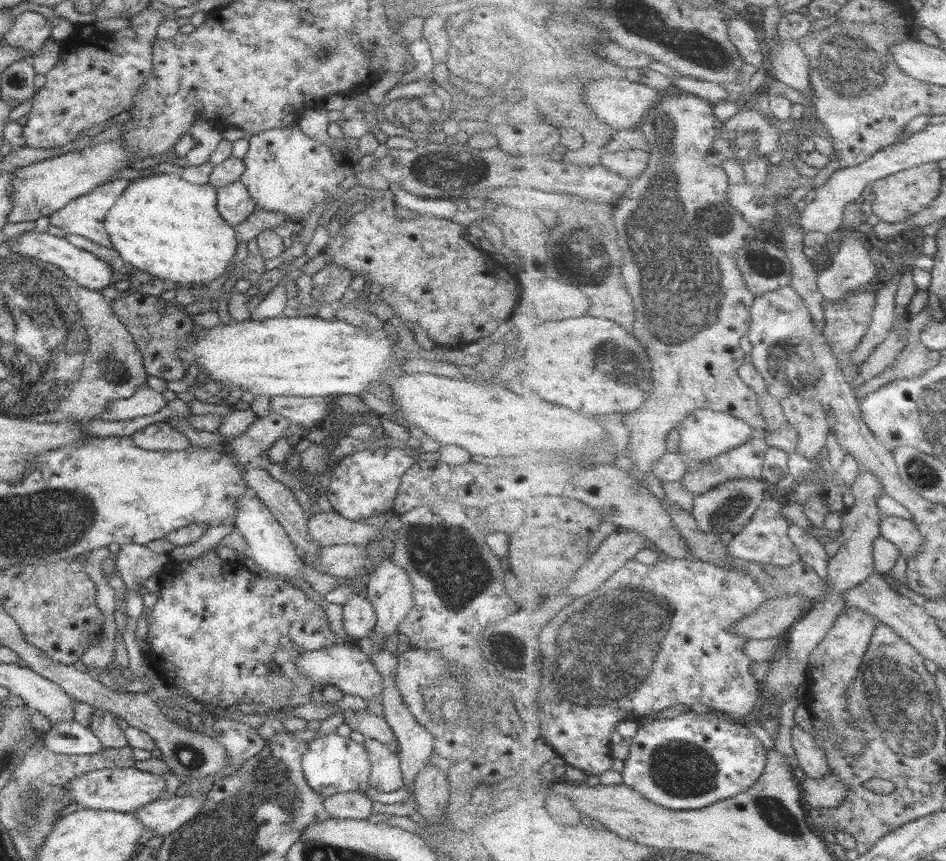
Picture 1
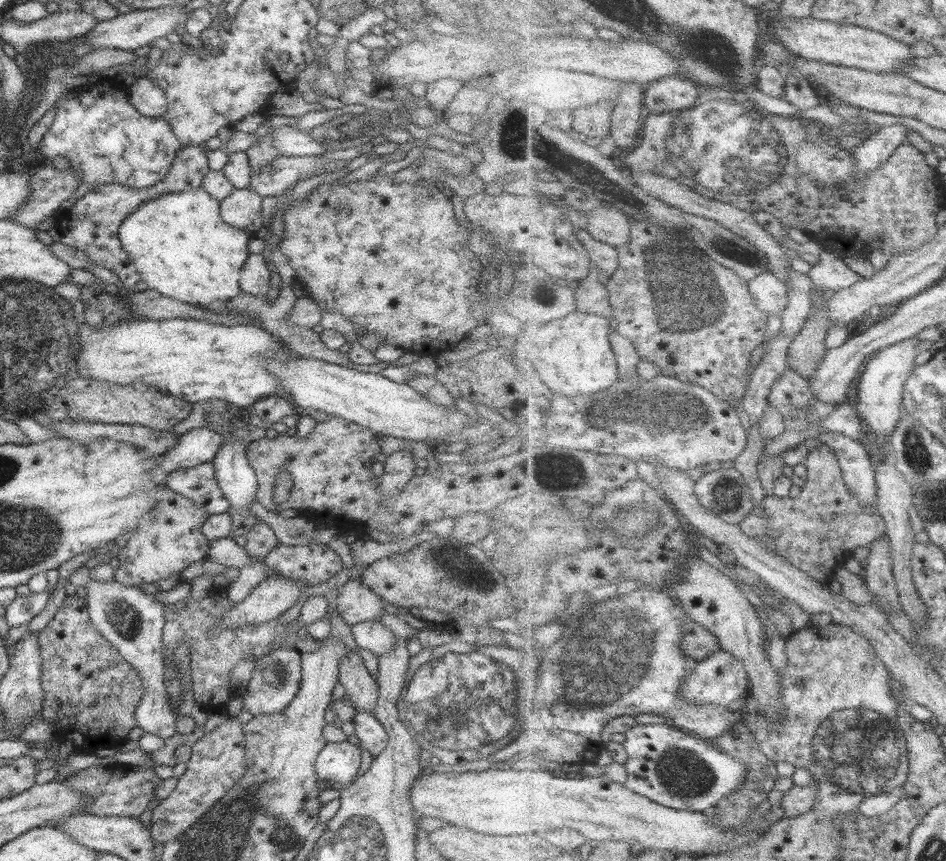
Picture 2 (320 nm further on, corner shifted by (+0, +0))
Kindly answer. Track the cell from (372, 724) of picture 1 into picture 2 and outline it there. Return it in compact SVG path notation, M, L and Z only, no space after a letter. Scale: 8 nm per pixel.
M351 649L339 657L338 682L345 689L355 711L367 711L372 714L377 700L377 684L367 672L370 666L368 658Z

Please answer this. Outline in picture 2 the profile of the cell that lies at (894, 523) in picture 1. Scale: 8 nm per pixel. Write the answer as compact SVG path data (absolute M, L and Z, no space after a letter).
M824 432L819 434L818 439L821 444L831 446L835 451L843 478L851 492L859 497L859 500L862 500L873 513L879 512L875 464L869 458L867 447L839 432Z

